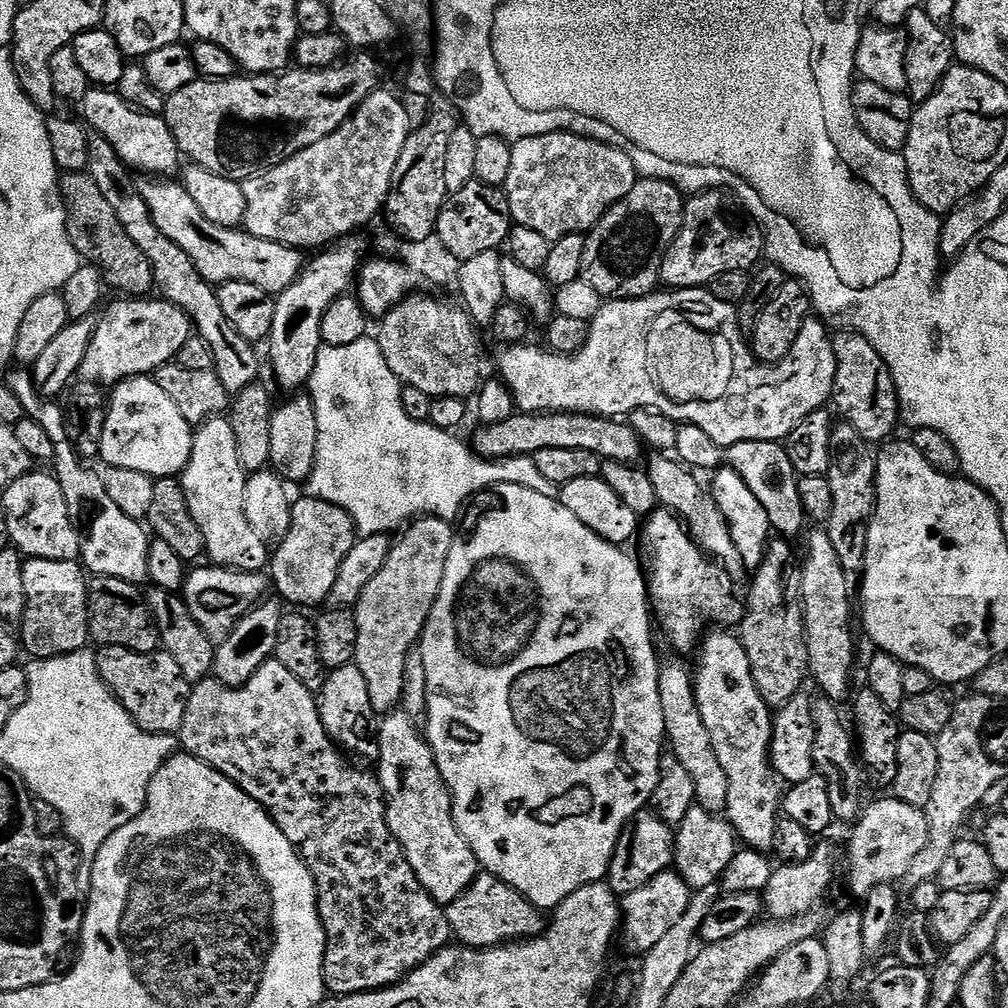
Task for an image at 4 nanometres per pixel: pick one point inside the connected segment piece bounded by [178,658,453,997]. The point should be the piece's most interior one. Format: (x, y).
(267, 737)

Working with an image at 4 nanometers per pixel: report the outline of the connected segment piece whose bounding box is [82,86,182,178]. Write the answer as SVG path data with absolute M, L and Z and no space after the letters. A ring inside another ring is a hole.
M99 86L89 87L82 101L83 119L87 127L100 132L114 146L118 158L127 164L129 169L148 172L152 178L172 178L181 171L182 153L178 142L174 142L174 134L170 134L170 126L163 116L152 116L148 112L139 112L120 97L120 93Z

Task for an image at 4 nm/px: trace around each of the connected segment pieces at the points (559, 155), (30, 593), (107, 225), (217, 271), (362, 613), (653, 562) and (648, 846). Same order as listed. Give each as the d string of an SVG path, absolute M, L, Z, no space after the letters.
M572 132L520 136L511 143L509 152L506 178L504 180L503 177L502 189L509 200L513 221L537 231L551 242L568 237L570 234L583 235L590 232L593 226L604 217L606 211L604 186L610 186L609 203L613 205L622 198L626 198L626 194L636 185L638 179L634 162L630 162L625 152L600 140L574 135Z
M25 559L24 569L22 570L22 583L26 585L26 610L22 621L22 629L24 628L24 640L22 636L22 648L29 652L29 657L38 660L49 660L55 656L65 656L71 652L81 651L85 647L84 643L89 643L90 633L88 631L88 590L90 587L89 577L86 575L85 569L74 560L33 560Z
M87 171L65 172L60 177L60 199L64 201L68 237L81 258L99 267L109 289L117 288L120 294L132 298L147 297L151 293L148 291L154 288L150 262L138 246L129 242L126 230L118 222L118 214L114 214L110 202L102 198L98 182L94 182Z
M145 179L145 184L139 185L140 197L150 210L154 226L170 238L194 262L198 274L209 284L219 286L228 280L250 282L262 290L279 294L287 290L300 276L300 269L306 260L301 249L292 248L289 244L270 242L262 238L254 238L249 232L240 228L223 228L206 218L202 210L190 198L188 191L180 182L157 182L155 179Z
M437 516L411 521L403 529L404 537L389 547L382 570L374 574L354 606L358 622L358 646L354 663L366 677L366 686L370 689L370 706L374 706L377 714L394 712L401 707L406 656L419 645L438 598L442 574L446 570L446 558L454 539L452 527L449 521L440 520Z
M667 510L653 512L643 521L639 540L644 547L642 568L646 573L650 608L659 627L660 624L664 627L674 651L695 653L701 643L707 620L712 626L739 625L746 611L745 605L741 601L739 604L732 597L731 590L724 588L715 566L712 565L715 563L692 539L688 529L681 524L679 516Z
M645 810L634 814L630 822L622 830L608 867L606 883L617 897L622 898L638 886L646 886L650 878L658 878L658 874L669 871L676 858L676 833L673 825L662 822L655 812Z

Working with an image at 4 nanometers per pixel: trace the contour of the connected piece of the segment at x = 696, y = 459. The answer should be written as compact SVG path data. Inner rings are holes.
M680 424L677 430L677 444L674 452L682 464L700 472L703 472L702 470L715 471L725 462L727 467L742 475L746 486L750 486L750 490L756 492L758 502L762 502L773 529L777 533L780 531L792 536L796 532L798 508L795 503L792 503L793 505L780 504L780 488L778 485L772 484L772 448L774 448L773 441L751 440L750 442L736 443L723 452L720 445L714 443L713 439L701 427L693 424ZM722 455L724 455L725 460L722 460Z

